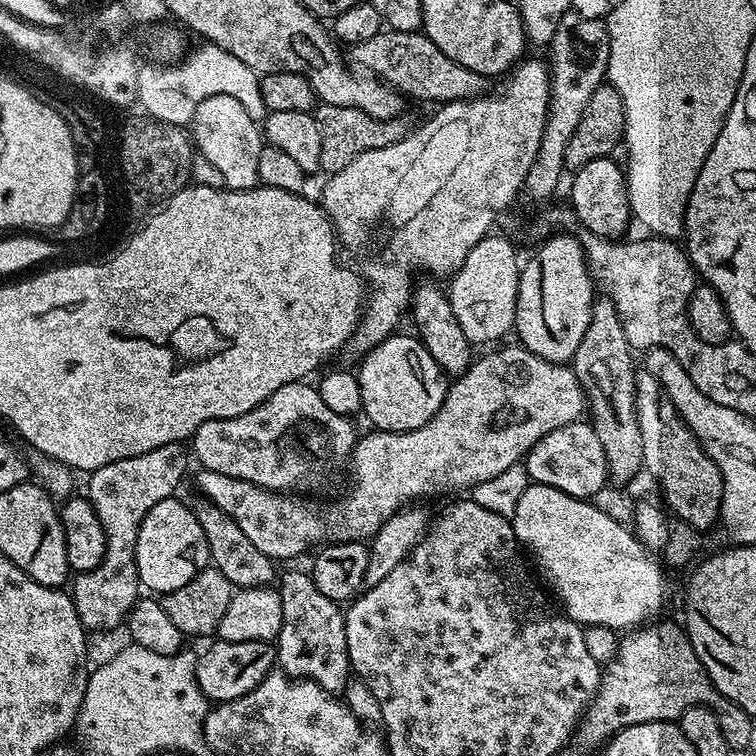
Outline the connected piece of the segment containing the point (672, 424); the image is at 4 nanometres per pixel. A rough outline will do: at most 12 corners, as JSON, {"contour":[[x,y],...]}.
{"contour":[[636,374],[644,468],[690,528],[720,519],[722,474],[659,382]]}

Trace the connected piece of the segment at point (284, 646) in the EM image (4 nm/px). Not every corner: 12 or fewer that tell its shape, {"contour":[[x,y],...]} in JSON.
{"contour":[[307,571],[281,575],[277,665],[343,693],[341,605]]}

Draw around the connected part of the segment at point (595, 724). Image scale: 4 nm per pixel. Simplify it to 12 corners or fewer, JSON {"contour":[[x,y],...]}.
{"contour":[[637,626],[574,729],[580,752],[626,726],[709,708],[729,749],[754,717],[712,684],[688,633]]}

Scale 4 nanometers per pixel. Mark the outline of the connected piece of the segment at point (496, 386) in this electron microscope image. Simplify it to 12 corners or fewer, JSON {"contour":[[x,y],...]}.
{"contour":[[477,355],[418,430],[361,435],[315,508],[197,471],[273,562],[488,486],[585,415],[568,364]]}

